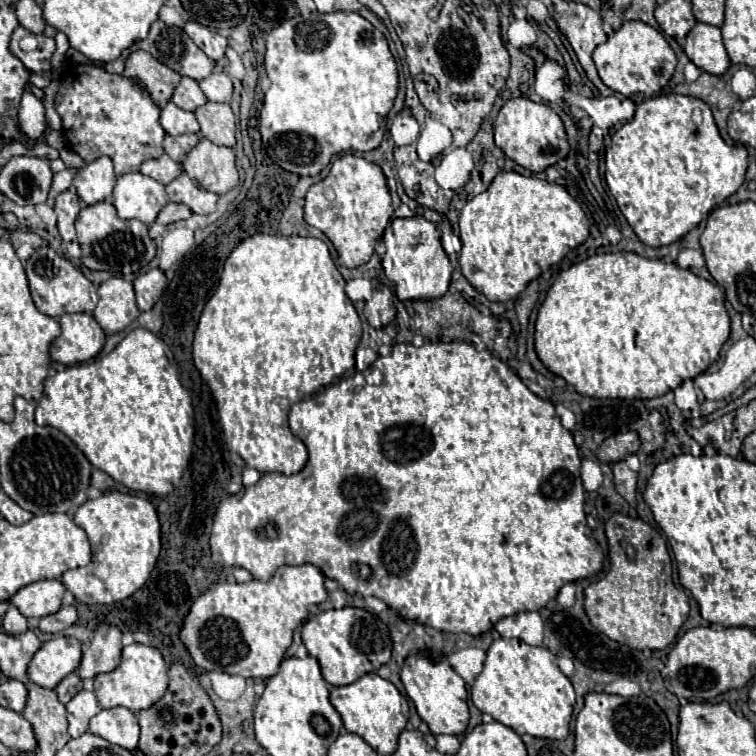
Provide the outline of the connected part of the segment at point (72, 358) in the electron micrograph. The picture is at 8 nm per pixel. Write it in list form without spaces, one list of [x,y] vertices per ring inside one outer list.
[[[74,313],[60,317],[62,333],[50,347],[50,357],[64,365],[94,359],[102,347],[106,333],[88,313]]]

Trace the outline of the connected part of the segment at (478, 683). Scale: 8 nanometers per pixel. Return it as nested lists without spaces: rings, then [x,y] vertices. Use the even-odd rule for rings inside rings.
[[[496,639],[486,651],[486,661],[482,673],[476,677],[472,689],[470,689],[472,703],[482,711],[492,715],[496,721],[512,727],[516,733],[528,733],[532,737],[540,739],[566,739],[570,733],[570,719],[572,719],[572,707],[576,701],[574,689],[570,679],[558,669],[556,655],[550,653],[544,647],[532,647],[524,643],[522,639]]]

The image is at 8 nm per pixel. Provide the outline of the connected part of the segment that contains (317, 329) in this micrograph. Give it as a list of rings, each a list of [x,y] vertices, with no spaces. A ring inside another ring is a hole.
[[[256,233],[234,247],[224,261],[218,289],[204,305],[194,333],[192,359],[214,395],[224,443],[236,465],[254,467],[260,473],[278,471],[284,475],[304,469],[308,453],[304,443],[290,433],[290,407],[354,369],[354,351],[362,337],[360,317],[344,287],[346,281],[336,269],[328,245],[314,237]]]

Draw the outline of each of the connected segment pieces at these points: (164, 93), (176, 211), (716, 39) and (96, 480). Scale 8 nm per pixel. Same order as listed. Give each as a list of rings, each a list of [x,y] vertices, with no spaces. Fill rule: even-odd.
[[[142,49],[130,53],[124,75],[138,77],[138,81],[146,87],[146,91],[160,107],[164,107],[170,101],[176,85],[182,79],[176,71],[172,71],[170,67],[166,67],[164,63],[160,63],[158,59],[154,59],[150,53]]]
[[[168,203],[160,213],[158,213],[158,219],[156,223],[162,223],[162,225],[170,225],[174,221],[182,221],[182,219],[188,219],[192,215],[192,211],[188,207],[184,207],[182,203]]]
[[[696,23],[686,35],[684,51],[698,69],[710,75],[722,75],[730,67],[730,59],[722,43],[720,29],[714,25]]]
[[[94,469],[92,477],[90,477],[90,485],[96,487],[96,489],[100,489],[100,491],[106,491],[106,489],[110,489],[114,485],[114,479],[110,475],[106,475],[104,471]]]

